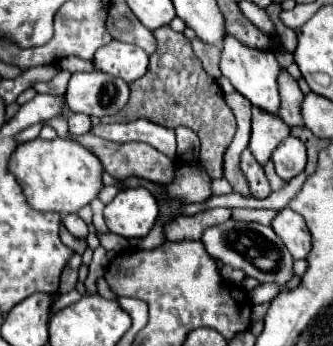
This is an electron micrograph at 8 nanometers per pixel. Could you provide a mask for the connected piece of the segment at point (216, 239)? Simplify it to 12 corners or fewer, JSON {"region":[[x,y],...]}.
{"region":[[229,219],[201,235],[215,261],[261,285],[293,279],[267,225]]}

